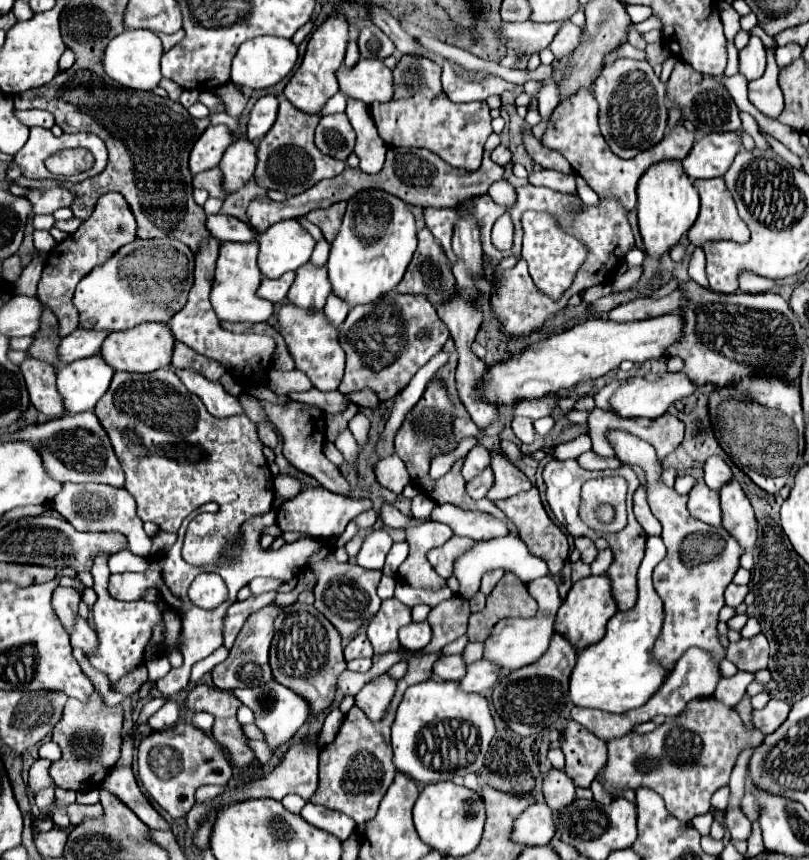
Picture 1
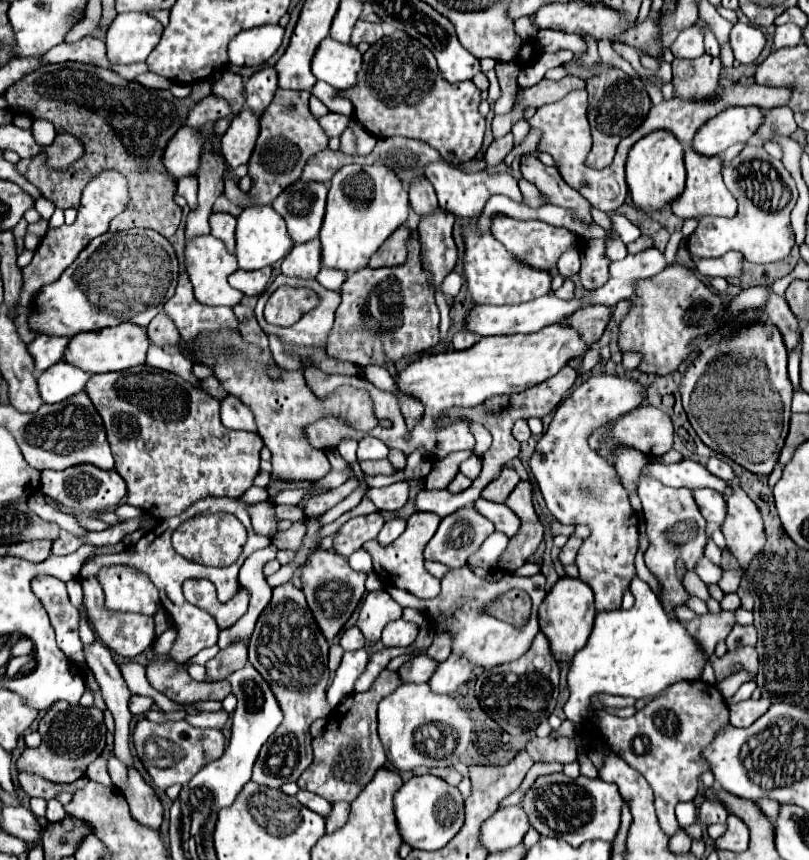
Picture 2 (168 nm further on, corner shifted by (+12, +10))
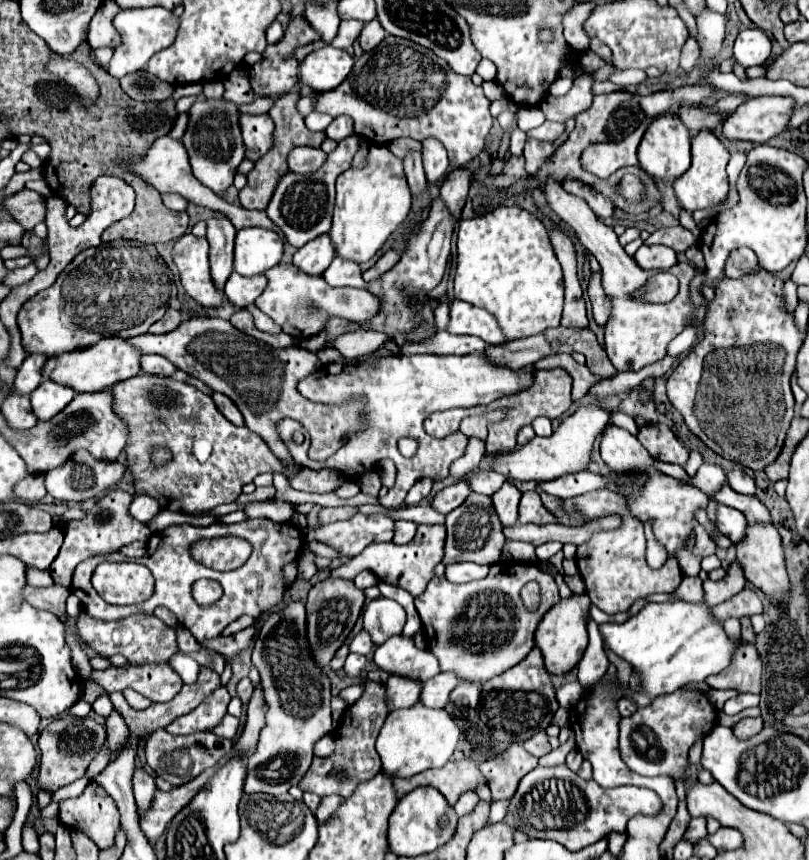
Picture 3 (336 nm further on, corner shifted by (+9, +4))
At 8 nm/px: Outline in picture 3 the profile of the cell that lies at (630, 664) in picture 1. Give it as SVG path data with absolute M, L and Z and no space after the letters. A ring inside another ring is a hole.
M686 601L648 603L626 623L600 625L600 633L606 649L626 659L640 673L642 693L648 697L674 693L686 683L704 681L708 675L720 673L730 665L734 651L744 645L742 639L726 635L722 623L712 619L708 605Z

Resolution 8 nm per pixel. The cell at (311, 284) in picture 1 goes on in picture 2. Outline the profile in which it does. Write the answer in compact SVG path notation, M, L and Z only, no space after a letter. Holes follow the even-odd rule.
M319 239L295 245L289 255L281 263L281 273L287 277L299 277L299 279L315 279L321 263L319 263Z

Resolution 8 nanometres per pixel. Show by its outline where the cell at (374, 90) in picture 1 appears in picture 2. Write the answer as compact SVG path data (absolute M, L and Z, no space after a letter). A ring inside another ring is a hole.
M327 37L315 51L311 69L319 81L345 91L357 81L359 67L363 67L363 55L351 43L343 45Z

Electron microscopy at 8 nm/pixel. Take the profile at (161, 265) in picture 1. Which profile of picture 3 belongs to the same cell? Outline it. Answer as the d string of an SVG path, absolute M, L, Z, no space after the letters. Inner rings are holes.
M116 239L110 243L102 243L98 247L90 247L72 259L72 263L62 271L62 275L58 275L52 287L40 291L38 295L34 295L34 299L28 299L22 305L18 313L22 347L28 355L42 353L44 357L54 357L74 349L86 349L104 337L130 339L142 335L148 331L152 323L162 319L172 295L176 295L174 275L158 257L154 245Z

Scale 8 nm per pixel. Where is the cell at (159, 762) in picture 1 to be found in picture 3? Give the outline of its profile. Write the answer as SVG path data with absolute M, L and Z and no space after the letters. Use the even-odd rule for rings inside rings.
M158 729L146 739L146 761L154 769L156 775L166 779L174 787L178 787L178 785L184 785L184 783L192 781L194 777L198 777L204 769L216 765L216 761L220 757L224 757L232 747L234 747L234 743L230 739L218 737L210 731L176 737L176 735L170 735L164 729Z

